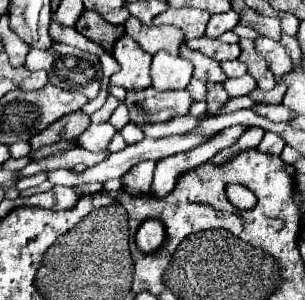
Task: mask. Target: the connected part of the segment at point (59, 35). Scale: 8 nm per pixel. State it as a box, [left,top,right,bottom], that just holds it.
[50,22,104,56]

